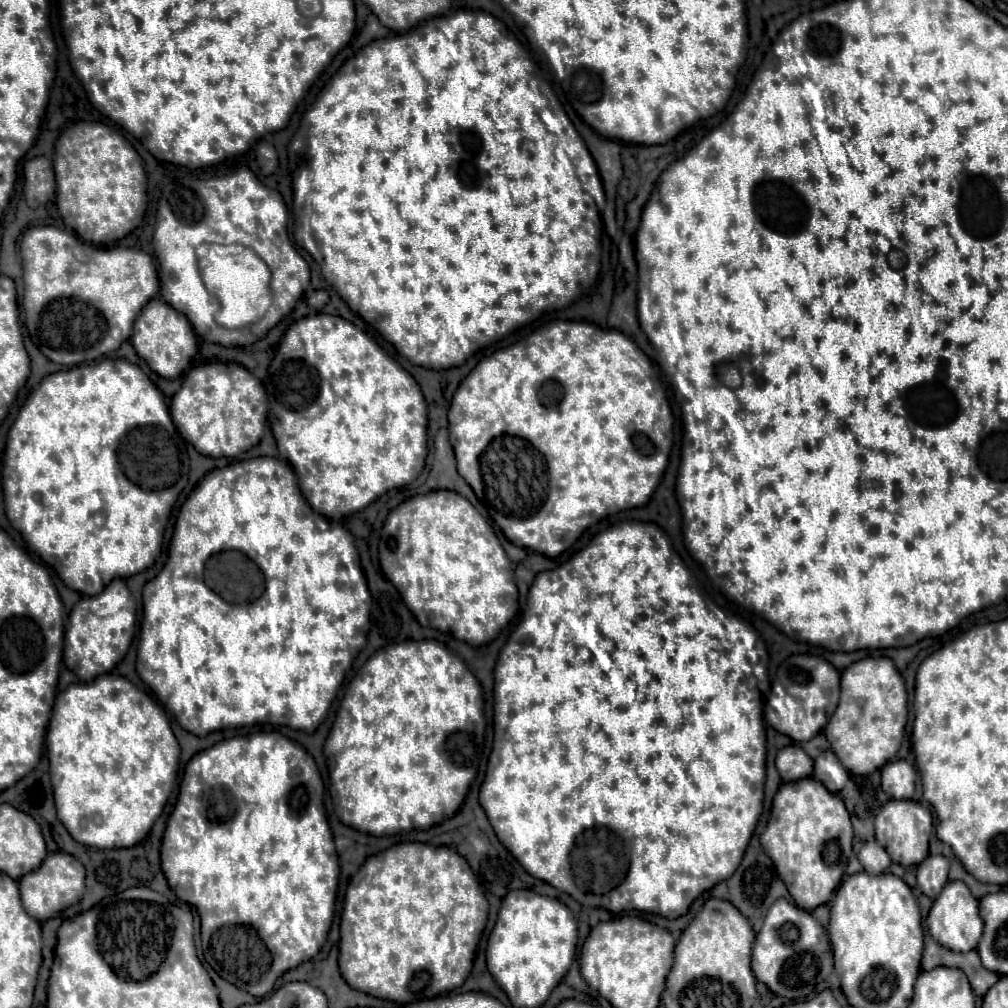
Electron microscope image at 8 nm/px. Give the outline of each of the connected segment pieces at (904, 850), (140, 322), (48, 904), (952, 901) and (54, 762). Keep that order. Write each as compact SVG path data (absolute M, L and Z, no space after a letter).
M890 799L876 815L876 841L888 851L890 859L900 865L918 865L928 857L928 841L932 831L932 813L916 801Z
M154 297L146 303L144 311L140 311L140 315L134 321L132 345L152 371L156 371L160 377L176 379L188 369L190 359L196 353L196 335L188 319L184 319L184 315L180 315L166 301Z
M62 851L50 853L38 869L26 873L20 879L20 897L24 909L36 921L46 921L56 913L60 913L62 909L66 909L68 905L78 903L82 899L82 893L84 893L84 865L76 857Z
M950 881L944 891L936 897L930 913L928 913L928 929L930 935L944 947L952 951L972 951L982 935L982 919L978 913L978 899L970 893L964 881Z
M104 673L92 683L66 687L64 695L56 697L46 747L58 819L78 843L98 849L132 847L150 833L176 781L180 747L164 709L148 693L118 673Z

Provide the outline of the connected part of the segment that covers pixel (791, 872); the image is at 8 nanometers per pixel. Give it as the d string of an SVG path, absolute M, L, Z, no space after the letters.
M812 777L782 783L760 843L800 909L812 911L834 895L852 855L852 823L842 799Z

